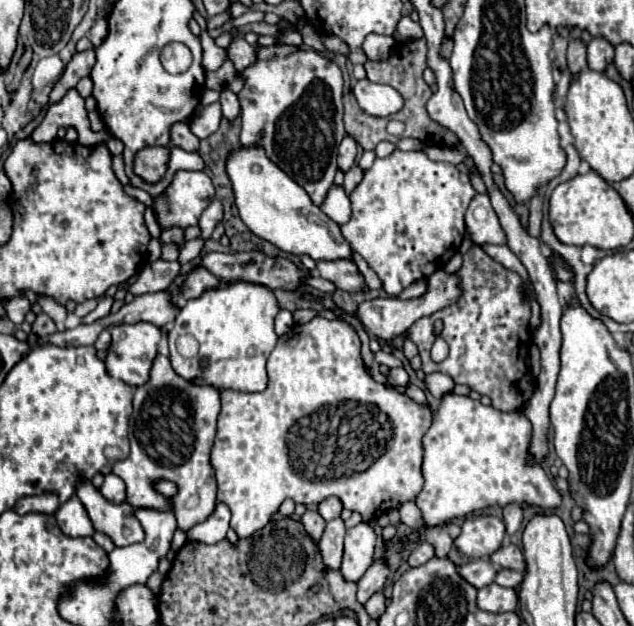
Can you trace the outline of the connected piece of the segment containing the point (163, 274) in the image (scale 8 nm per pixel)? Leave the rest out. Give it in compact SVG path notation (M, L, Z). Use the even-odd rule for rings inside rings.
M155 261L155 263L147 263L141 273L137 283L133 283L129 287L129 291L133 295L145 295L145 293L157 293L157 291L165 291L171 281L179 275L181 265L177 261Z

